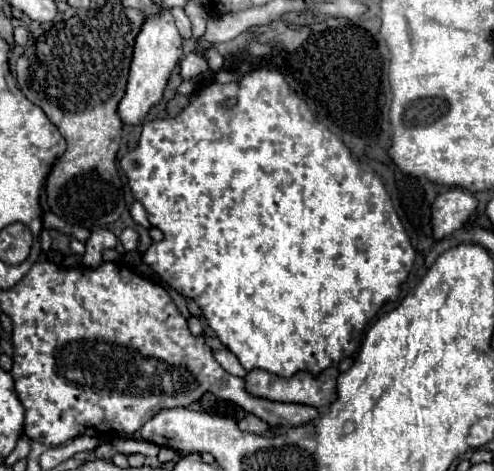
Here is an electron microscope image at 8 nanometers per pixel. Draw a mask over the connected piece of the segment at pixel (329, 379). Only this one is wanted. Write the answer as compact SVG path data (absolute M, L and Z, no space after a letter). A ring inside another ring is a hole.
M335 367L321 371L319 377L313 373L307 373L307 371L299 371L289 379L277 377L263 369L253 369L245 375L243 381L245 381L247 393L251 393L255 397L263 397L269 401L281 401L281 403L305 403L305 405L311 405L317 409L327 409L329 403L333 403L333 399L337 399L337 377L339 377L339 369L335 369ZM317 383L319 383L319 393L317 393Z

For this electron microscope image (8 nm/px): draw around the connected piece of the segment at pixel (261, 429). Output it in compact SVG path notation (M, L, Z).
M251 413L243 421L239 421L239 427L243 431L251 431L251 433L257 433L257 435L263 435L263 433L269 431L269 425L263 419L259 419L257 415L251 415Z

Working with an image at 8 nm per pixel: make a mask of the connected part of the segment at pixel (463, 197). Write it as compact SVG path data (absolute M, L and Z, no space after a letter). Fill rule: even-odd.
M451 187L451 189L443 191L441 195L437 195L437 199L431 207L433 239L441 241L441 239L453 235L453 231L457 231L461 227L461 223L465 223L469 219L469 215L475 211L475 207L477 207L477 199L459 187Z

